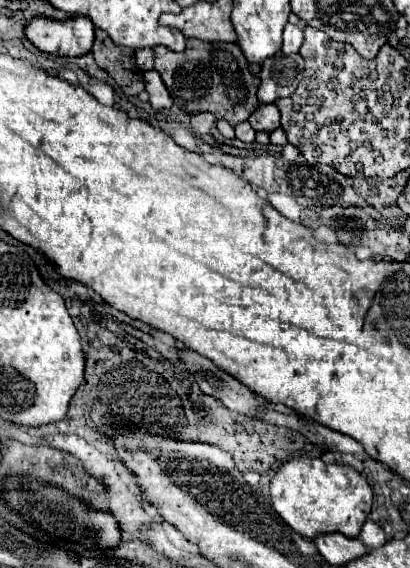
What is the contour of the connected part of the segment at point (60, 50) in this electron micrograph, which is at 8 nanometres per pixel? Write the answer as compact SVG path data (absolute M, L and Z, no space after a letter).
M34 17L26 25L26 37L46 53L80 57L94 45L94 23L86 17L70 17L56 21L50 17Z

